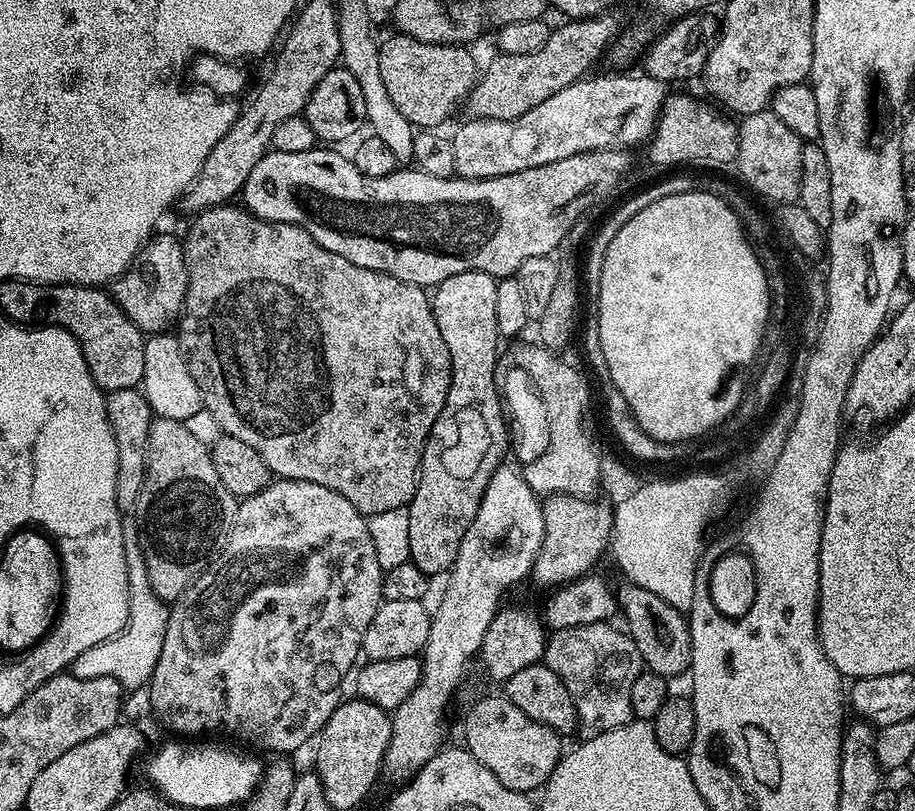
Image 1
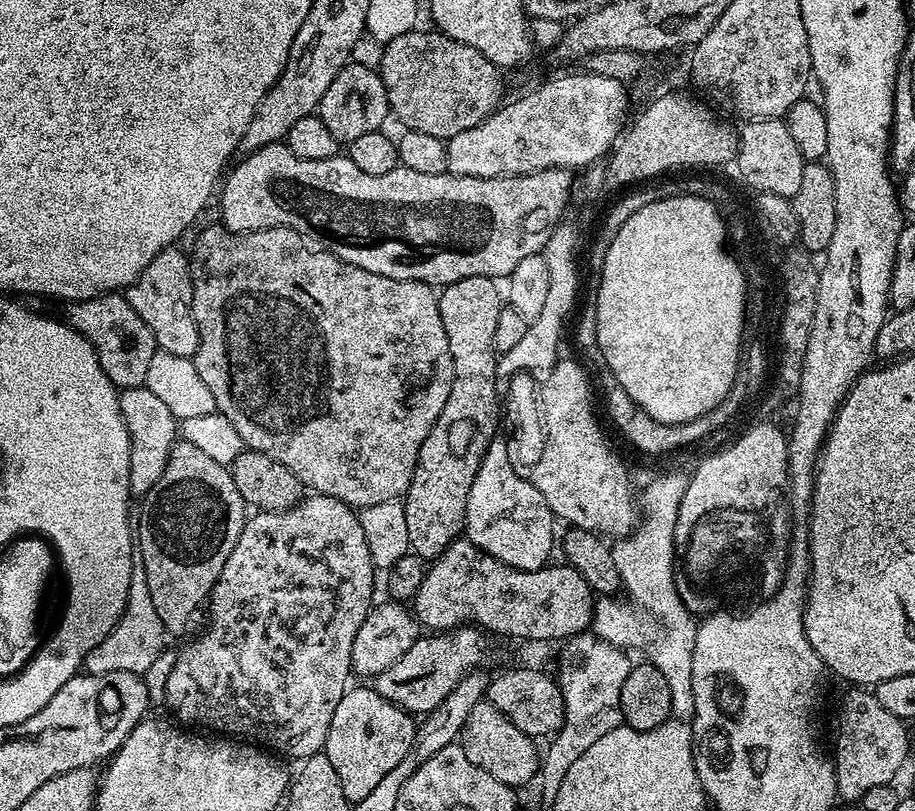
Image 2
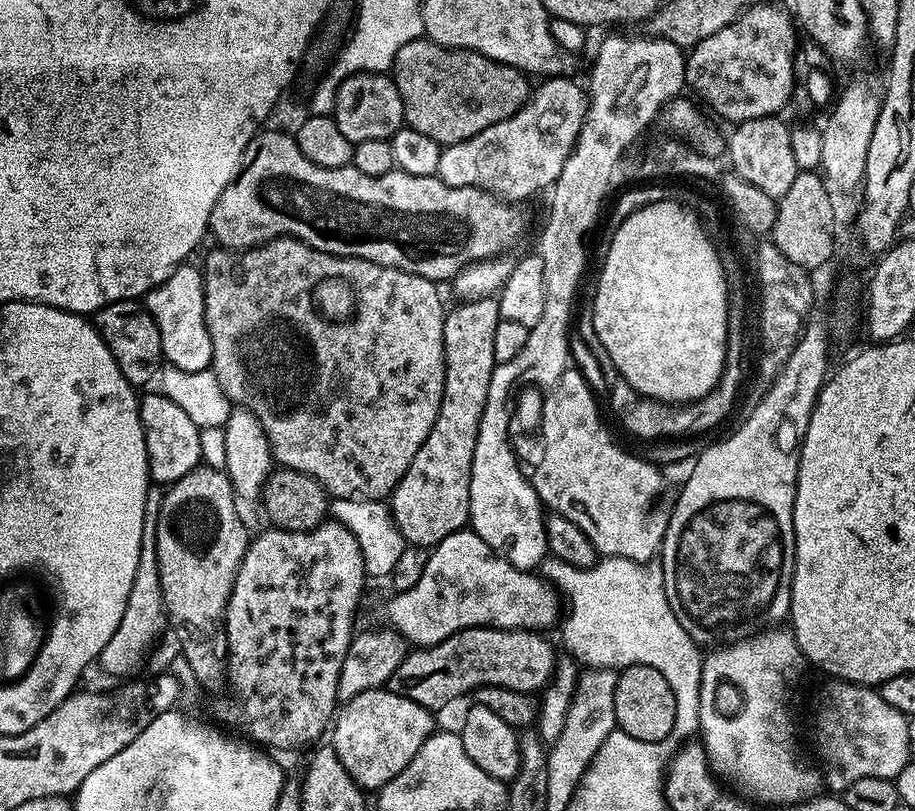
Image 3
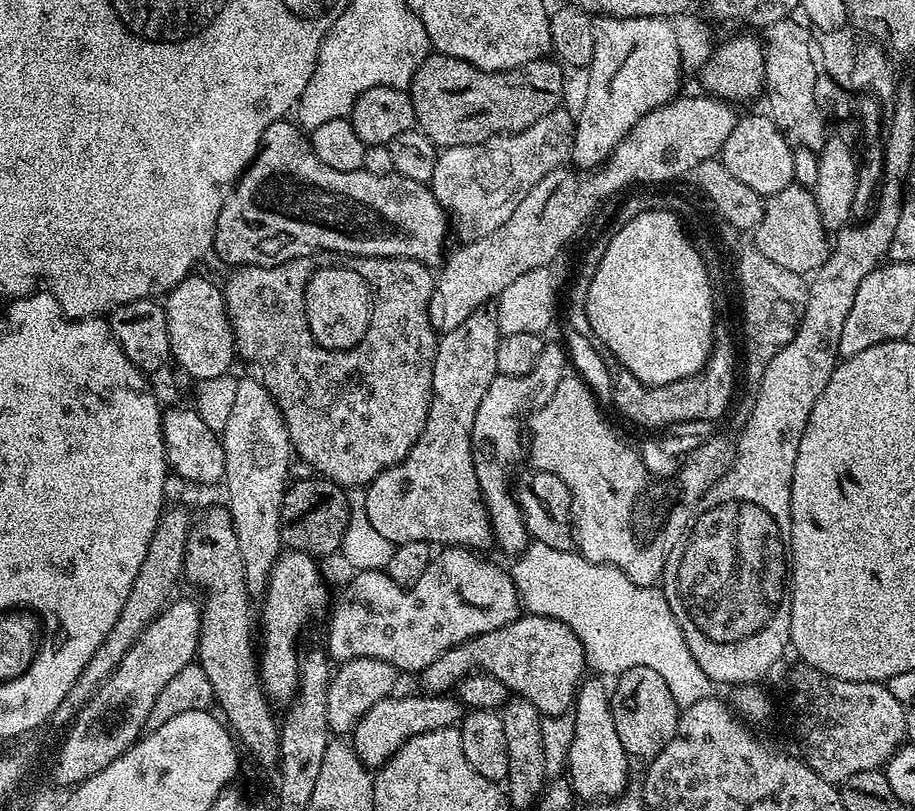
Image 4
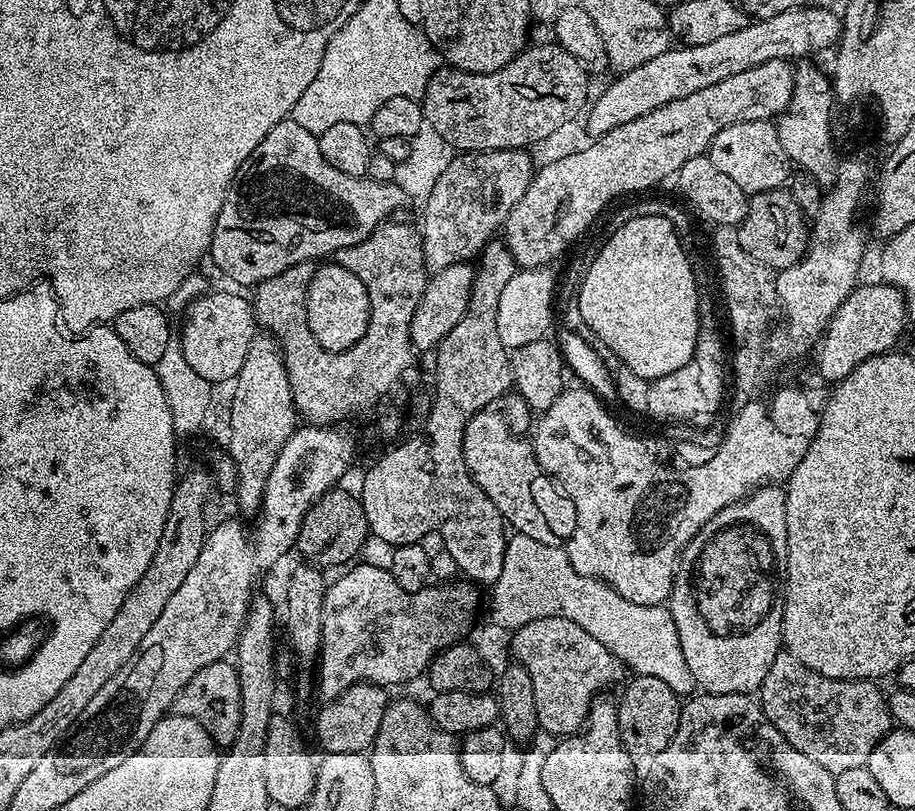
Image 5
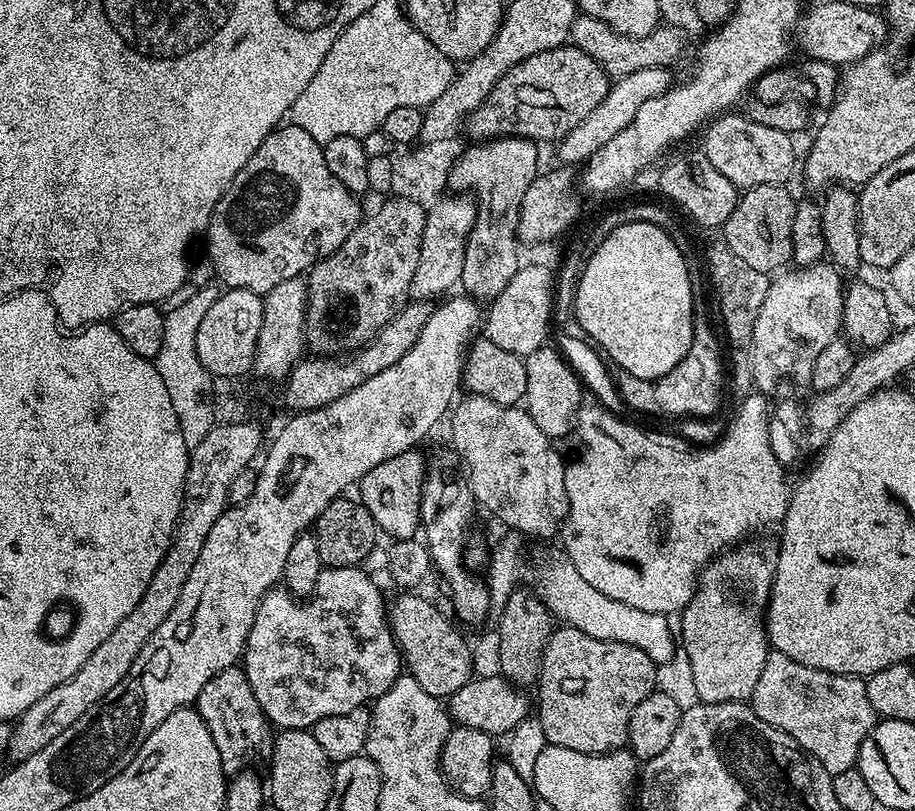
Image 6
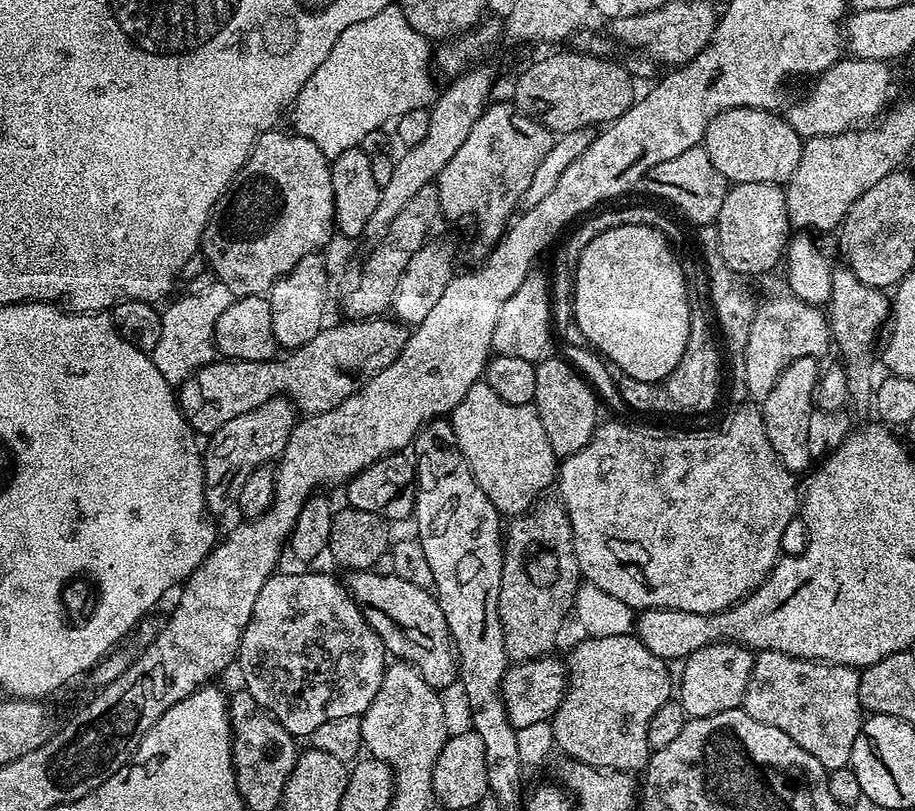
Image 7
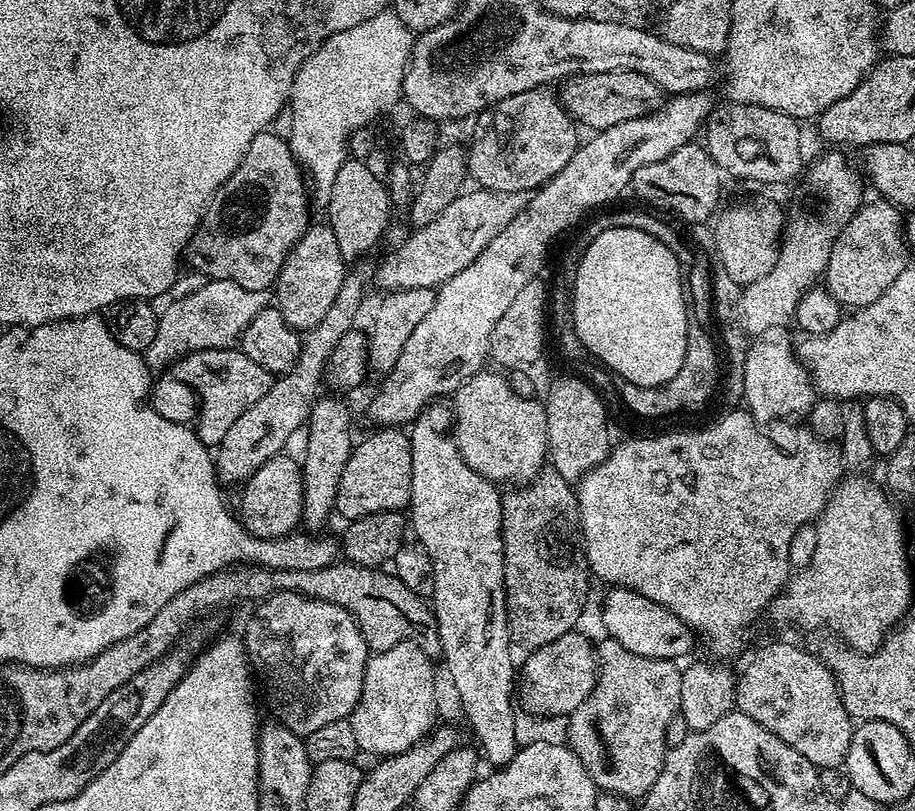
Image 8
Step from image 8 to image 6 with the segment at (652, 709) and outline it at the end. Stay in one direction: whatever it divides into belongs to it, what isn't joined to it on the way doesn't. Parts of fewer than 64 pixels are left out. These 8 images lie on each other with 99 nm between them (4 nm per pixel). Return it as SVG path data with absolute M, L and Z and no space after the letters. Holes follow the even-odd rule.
M560 626L548 637L542 654L540 688L540 732L547 743L569 750L602 753L623 749L628 742L630 714L657 687L658 665L638 646L594 638L571 626Z

